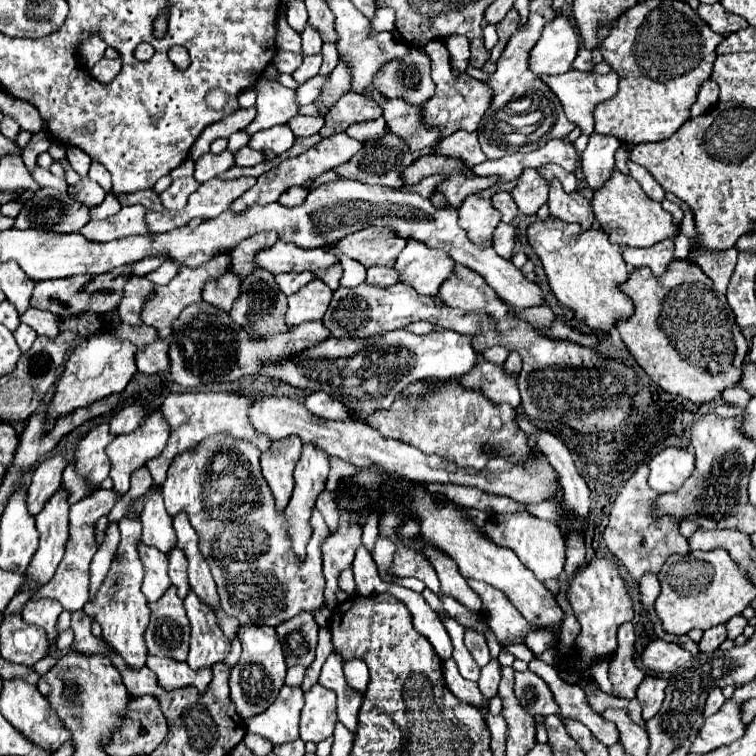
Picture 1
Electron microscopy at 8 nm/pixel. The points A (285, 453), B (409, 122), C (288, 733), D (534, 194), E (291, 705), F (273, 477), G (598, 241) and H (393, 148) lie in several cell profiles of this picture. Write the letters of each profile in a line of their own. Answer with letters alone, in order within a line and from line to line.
A F
B
C E
D
G
H

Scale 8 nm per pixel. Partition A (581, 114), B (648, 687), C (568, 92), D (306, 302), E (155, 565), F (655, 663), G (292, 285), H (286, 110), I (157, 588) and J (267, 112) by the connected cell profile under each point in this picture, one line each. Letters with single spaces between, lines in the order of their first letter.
A C
B
D
E I
F
G
H J

